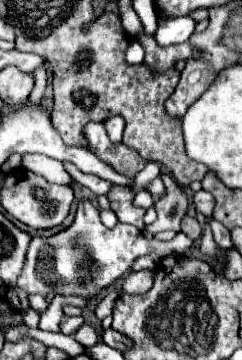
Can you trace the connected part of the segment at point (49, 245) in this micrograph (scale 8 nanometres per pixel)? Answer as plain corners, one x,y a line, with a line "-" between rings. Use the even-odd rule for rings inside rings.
81,200
75,220
67,230
51,238
37,236
31,240
27,256
25,256
25,266
17,278
17,286
29,294
35,294
35,292
49,294
53,290
57,294
95,296
101,288
113,284
119,276
129,272
133,260
147,254
157,254
159,258
165,258
171,254
185,254
185,256
193,256
211,264
217,276
223,276
223,270
225,270
225,256
203,254
199,244
195,244
183,232
177,232
177,236
171,242
159,242
159,240
143,238
141,230
129,224
117,224
115,228
105,228
99,220
99,208
87,200

